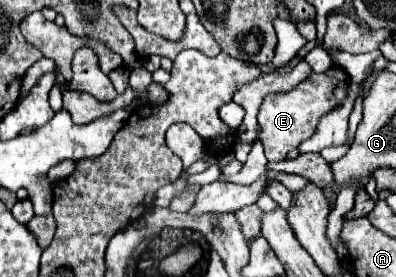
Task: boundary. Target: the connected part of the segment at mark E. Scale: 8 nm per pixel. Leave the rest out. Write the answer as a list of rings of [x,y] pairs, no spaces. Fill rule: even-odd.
[[[333,65],[327,73],[313,73],[309,81],[303,81],[297,89],[291,93],[273,93],[263,99],[259,109],[259,125],[261,125],[261,143],[265,147],[265,157],[269,161],[283,161],[291,151],[297,149],[299,143],[311,137],[317,121],[325,111],[333,109],[333,105],[339,105],[345,99],[345,89],[349,87],[349,75]]]

